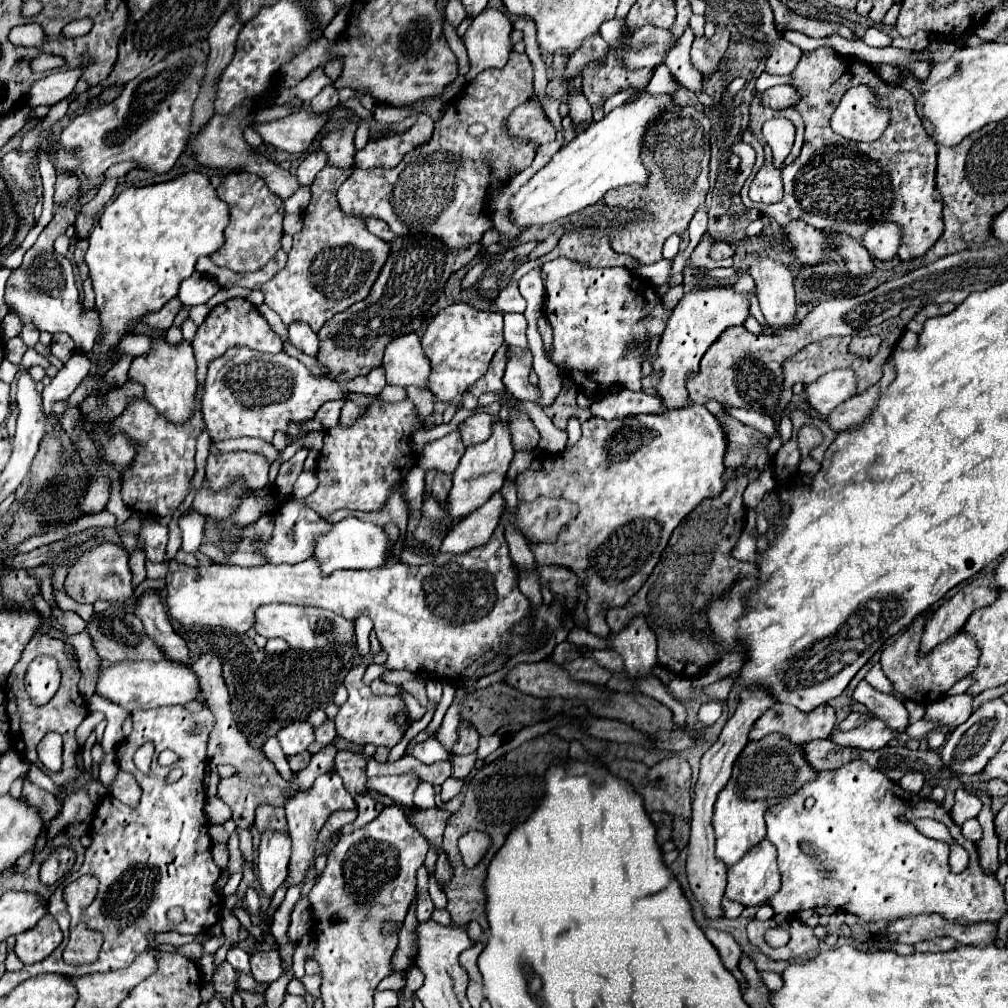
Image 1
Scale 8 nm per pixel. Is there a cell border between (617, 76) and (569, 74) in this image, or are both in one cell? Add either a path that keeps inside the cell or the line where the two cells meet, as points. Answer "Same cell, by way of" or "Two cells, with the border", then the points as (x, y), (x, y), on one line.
Two cells, with the border (582, 76), (586, 67), (592, 63), (598, 65), (604, 63), (610, 49)

